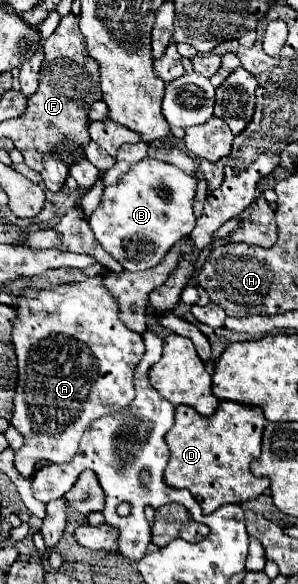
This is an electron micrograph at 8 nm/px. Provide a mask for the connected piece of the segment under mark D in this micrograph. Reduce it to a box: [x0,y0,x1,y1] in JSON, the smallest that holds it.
[165,401,267,513]

